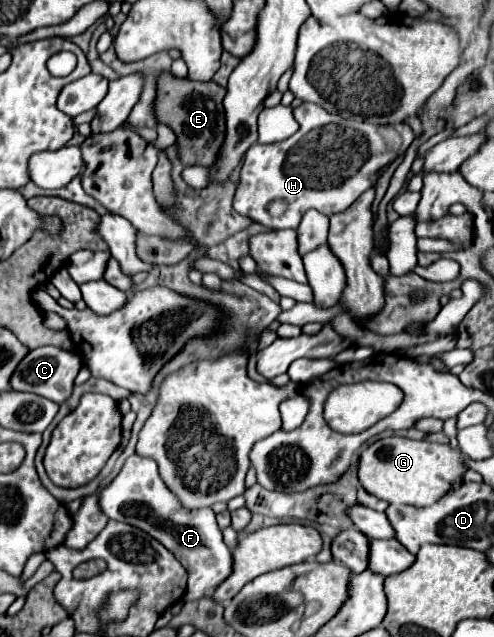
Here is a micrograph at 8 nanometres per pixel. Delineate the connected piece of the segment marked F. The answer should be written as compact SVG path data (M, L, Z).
M131 455L121 473L101 491L99 505L109 519L131 523L147 531L181 561L189 573L185 601L203 599L231 575L233 555L223 543L221 531L215 523L215 513L211 509L187 511L179 507L179 501L171 495L171 491L167 491L163 479L159 477L157 463L153 459Z

